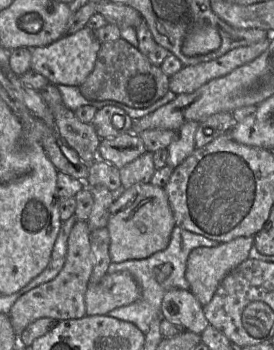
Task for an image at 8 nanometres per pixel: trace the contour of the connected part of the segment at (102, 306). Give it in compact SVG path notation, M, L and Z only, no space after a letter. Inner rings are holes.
M126 271L105 274L97 283L88 283L85 292L86 315L107 315L110 310L126 306L140 297L139 287Z

